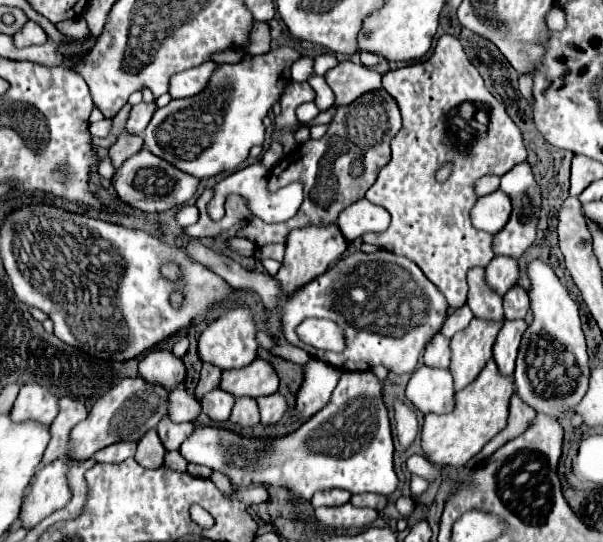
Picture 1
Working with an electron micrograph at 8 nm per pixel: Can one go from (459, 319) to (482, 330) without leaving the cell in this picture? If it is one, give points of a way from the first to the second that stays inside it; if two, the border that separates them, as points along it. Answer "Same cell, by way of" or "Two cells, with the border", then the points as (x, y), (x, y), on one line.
Two cells, with the border (450, 340), (455, 336), (455, 333), (458, 333), (459, 331), (465, 329), (465, 327), (469, 325), (471, 319), (473, 319), (474, 316)

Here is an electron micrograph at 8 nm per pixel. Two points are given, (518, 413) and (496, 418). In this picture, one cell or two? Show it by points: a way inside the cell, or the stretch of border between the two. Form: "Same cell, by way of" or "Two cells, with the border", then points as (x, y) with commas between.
Two cells, with the border (479, 453), (491, 439), (495, 438), (495, 435), (499, 434), (499, 431), (502, 431), (508, 425), (509, 401), (515, 393)

